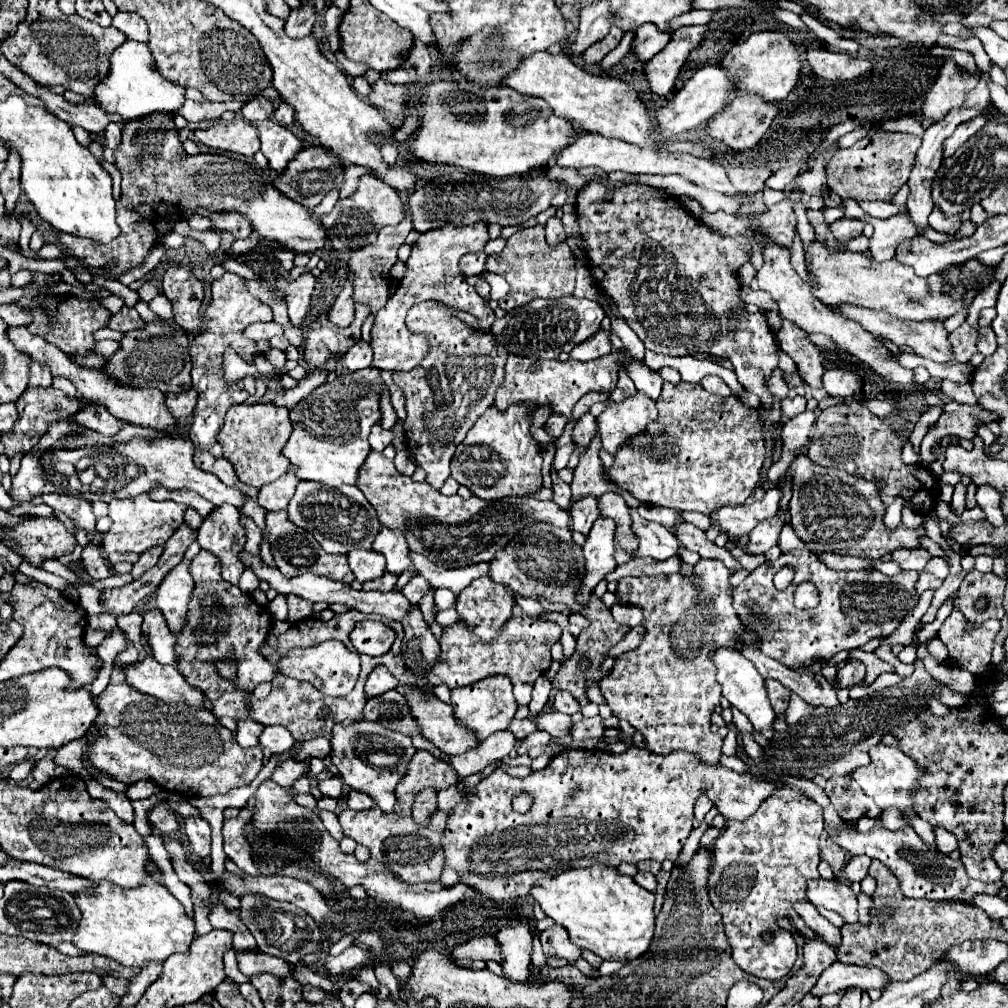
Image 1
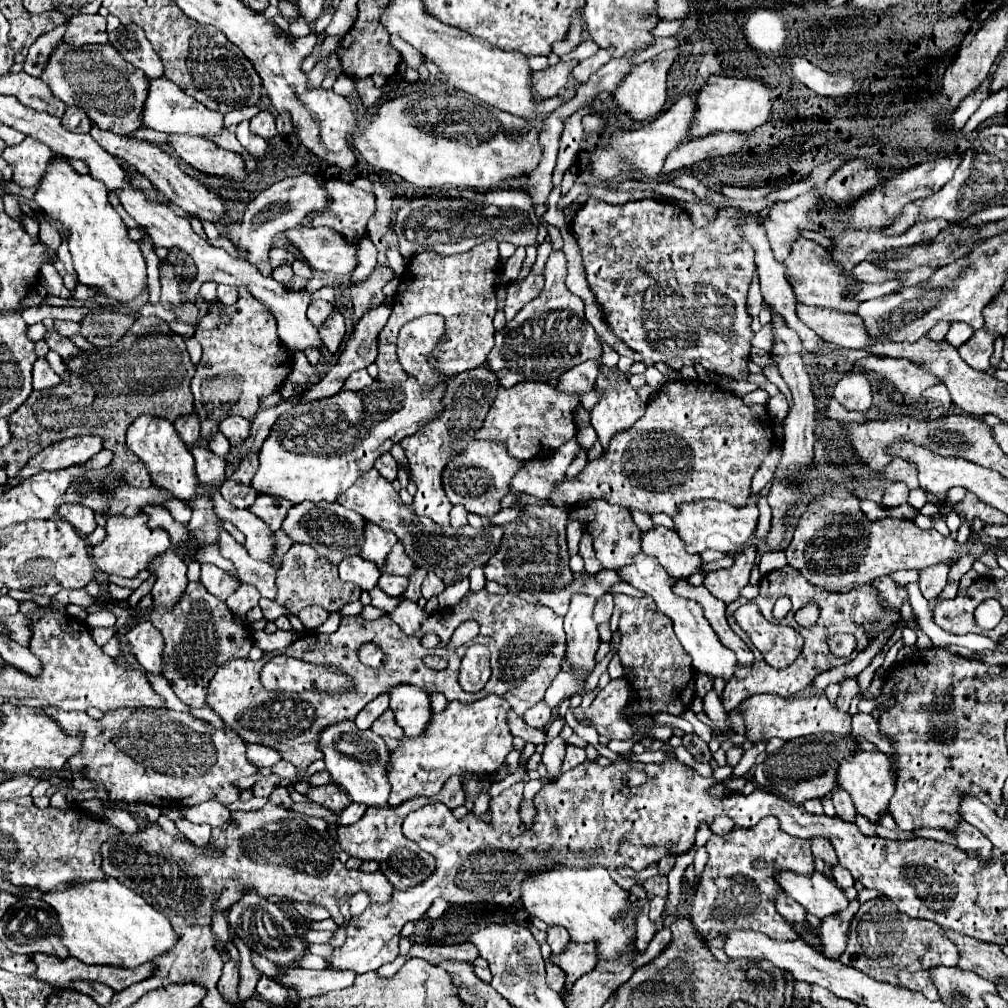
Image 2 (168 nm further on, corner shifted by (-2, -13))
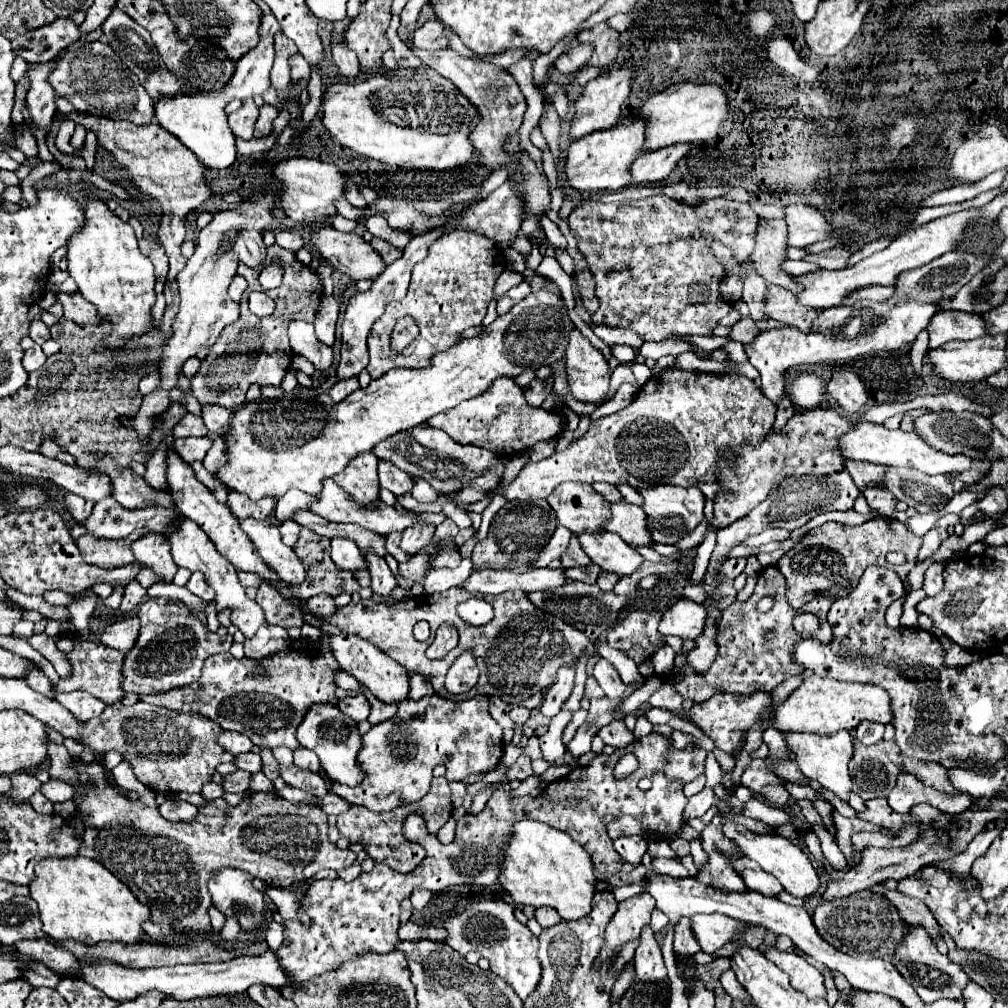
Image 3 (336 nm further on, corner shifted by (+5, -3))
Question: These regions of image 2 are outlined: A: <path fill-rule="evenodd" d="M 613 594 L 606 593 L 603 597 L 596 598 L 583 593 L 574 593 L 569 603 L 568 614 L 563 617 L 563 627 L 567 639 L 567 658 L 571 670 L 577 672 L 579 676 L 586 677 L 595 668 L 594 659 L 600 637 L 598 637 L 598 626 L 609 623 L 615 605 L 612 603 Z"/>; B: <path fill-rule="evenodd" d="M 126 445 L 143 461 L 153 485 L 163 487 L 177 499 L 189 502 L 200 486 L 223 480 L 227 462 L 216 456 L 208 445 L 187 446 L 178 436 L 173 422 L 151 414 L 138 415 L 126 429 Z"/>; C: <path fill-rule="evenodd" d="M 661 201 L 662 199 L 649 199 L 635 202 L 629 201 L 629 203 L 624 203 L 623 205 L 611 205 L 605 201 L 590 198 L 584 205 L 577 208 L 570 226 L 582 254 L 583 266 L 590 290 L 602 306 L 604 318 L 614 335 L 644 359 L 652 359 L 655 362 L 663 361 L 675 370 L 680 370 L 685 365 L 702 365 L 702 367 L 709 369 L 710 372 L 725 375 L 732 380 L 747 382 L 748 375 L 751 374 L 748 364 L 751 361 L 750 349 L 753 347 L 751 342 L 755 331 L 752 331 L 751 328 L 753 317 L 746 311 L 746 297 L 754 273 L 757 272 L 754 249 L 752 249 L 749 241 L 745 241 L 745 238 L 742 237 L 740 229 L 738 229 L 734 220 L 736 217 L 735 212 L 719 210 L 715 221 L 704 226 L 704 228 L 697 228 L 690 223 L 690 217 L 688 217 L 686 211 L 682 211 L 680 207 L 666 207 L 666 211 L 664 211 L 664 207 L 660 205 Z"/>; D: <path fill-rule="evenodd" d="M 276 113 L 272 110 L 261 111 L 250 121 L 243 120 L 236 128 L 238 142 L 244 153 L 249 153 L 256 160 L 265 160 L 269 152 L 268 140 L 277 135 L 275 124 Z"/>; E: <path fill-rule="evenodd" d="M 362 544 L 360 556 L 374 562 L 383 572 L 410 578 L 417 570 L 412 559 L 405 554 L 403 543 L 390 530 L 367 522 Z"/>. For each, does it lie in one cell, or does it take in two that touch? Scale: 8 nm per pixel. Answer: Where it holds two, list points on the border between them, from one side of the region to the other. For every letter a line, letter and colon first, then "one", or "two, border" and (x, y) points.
A: two, border (597, 598), (592, 611), (592, 617), (597, 626)
B: two, border (189, 446), (188, 450), (193, 457), (195, 474), (200, 485)
C: one
D: two, border (249, 122), (248, 128), (267, 140)
E: two, border (399, 542), (387, 554), (386, 564), (382, 570)

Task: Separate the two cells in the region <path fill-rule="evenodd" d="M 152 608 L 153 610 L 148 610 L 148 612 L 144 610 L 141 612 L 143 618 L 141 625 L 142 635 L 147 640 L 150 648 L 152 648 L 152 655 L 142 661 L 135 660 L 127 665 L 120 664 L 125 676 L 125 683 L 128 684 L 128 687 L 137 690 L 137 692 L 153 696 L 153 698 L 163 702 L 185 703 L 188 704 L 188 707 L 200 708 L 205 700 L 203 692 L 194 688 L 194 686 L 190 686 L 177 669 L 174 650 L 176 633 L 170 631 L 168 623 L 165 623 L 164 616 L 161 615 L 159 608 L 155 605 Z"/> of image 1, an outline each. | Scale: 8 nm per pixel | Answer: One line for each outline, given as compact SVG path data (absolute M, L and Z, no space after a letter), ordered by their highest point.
M152 606L153 610L142 610L143 618L141 629L142 635L152 648L152 657L157 663L177 667L176 653L174 650L176 633L170 631L168 623L159 608Z
M149 655L145 660L120 664L128 687L163 702L185 703L200 708L205 700L203 692L190 686L177 667L162 665Z

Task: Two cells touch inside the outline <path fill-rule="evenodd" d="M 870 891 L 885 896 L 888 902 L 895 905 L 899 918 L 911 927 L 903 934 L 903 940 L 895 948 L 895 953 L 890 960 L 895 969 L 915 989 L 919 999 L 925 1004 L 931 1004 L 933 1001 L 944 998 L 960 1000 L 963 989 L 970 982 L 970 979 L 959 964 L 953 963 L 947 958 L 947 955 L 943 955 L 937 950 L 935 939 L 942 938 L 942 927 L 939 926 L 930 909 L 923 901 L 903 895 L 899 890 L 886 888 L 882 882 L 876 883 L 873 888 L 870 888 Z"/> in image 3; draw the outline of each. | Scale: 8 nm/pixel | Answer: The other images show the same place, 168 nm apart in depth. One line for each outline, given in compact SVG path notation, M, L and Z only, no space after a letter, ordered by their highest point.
M882 882L876 883L873 888L870 888L870 891L885 896L888 902L895 905L899 918L908 923L910 927L923 927L933 940L939 937L942 938L942 927L939 926L937 919L935 919L923 901L903 895L899 890L886 888Z
M912 926L903 934L903 940L895 948L895 953L890 958L891 964L912 985L923 1003L931 1004L944 998L960 1000L963 989L970 979L959 964L953 963L947 955L939 952L935 944L935 940L931 939L926 929Z

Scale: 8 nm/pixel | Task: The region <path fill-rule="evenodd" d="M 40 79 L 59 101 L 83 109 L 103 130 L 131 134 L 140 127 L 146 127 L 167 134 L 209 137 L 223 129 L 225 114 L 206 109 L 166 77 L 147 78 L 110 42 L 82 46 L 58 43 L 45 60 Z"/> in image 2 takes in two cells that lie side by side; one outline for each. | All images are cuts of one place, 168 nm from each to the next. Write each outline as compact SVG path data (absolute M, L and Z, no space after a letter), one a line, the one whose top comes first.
M110 42L82 46L58 43L45 60L40 79L59 101L83 109L100 129L131 134L141 127L148 78L142 70L126 61Z
M148 78L148 93L141 112L141 127L155 129L162 133L185 134L192 136L215 136L223 129L225 114L206 109L202 103L189 97L178 85L166 79Z

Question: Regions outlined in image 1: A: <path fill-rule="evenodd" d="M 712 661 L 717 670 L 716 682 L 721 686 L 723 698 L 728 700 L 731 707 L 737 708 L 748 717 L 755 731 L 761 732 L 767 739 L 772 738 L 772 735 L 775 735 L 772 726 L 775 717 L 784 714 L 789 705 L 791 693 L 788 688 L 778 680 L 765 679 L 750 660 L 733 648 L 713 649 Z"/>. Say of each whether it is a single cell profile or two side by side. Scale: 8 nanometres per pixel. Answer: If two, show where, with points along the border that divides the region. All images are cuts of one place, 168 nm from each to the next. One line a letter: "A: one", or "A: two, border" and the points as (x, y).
A: two, border (765, 679), (764, 685), (767, 697), (776, 716)

